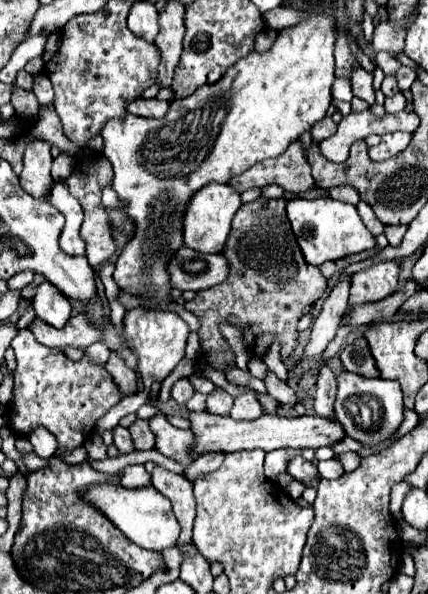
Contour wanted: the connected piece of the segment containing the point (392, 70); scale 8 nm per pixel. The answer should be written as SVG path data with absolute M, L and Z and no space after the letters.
M377 53L377 67L381 67L385 75L393 75L395 77L397 69L401 67L401 63L397 59L393 59L391 53Z

